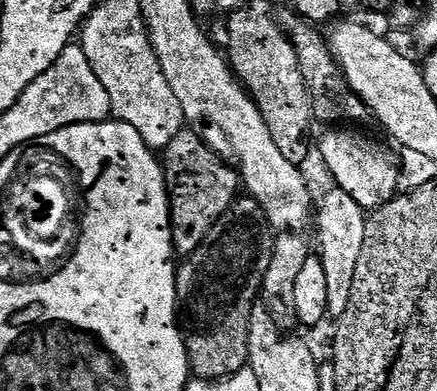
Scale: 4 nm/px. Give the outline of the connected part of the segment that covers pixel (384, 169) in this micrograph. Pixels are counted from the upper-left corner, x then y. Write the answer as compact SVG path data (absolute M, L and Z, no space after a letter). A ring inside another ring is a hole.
M329 129L321 139L321 159L343 193L351 193L366 212L372 213L397 198L401 186L401 164L396 150L388 151L381 143L360 135L357 129Z

